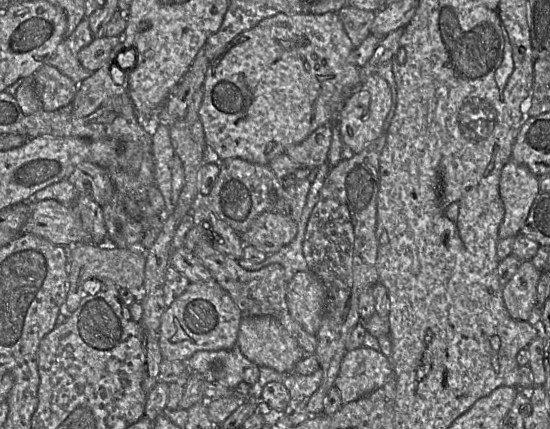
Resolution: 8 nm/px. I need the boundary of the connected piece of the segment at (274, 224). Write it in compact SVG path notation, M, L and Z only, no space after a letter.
M265 212L258 216L248 231L241 234L245 245L253 245L265 254L278 252L297 234L297 223L284 213Z

